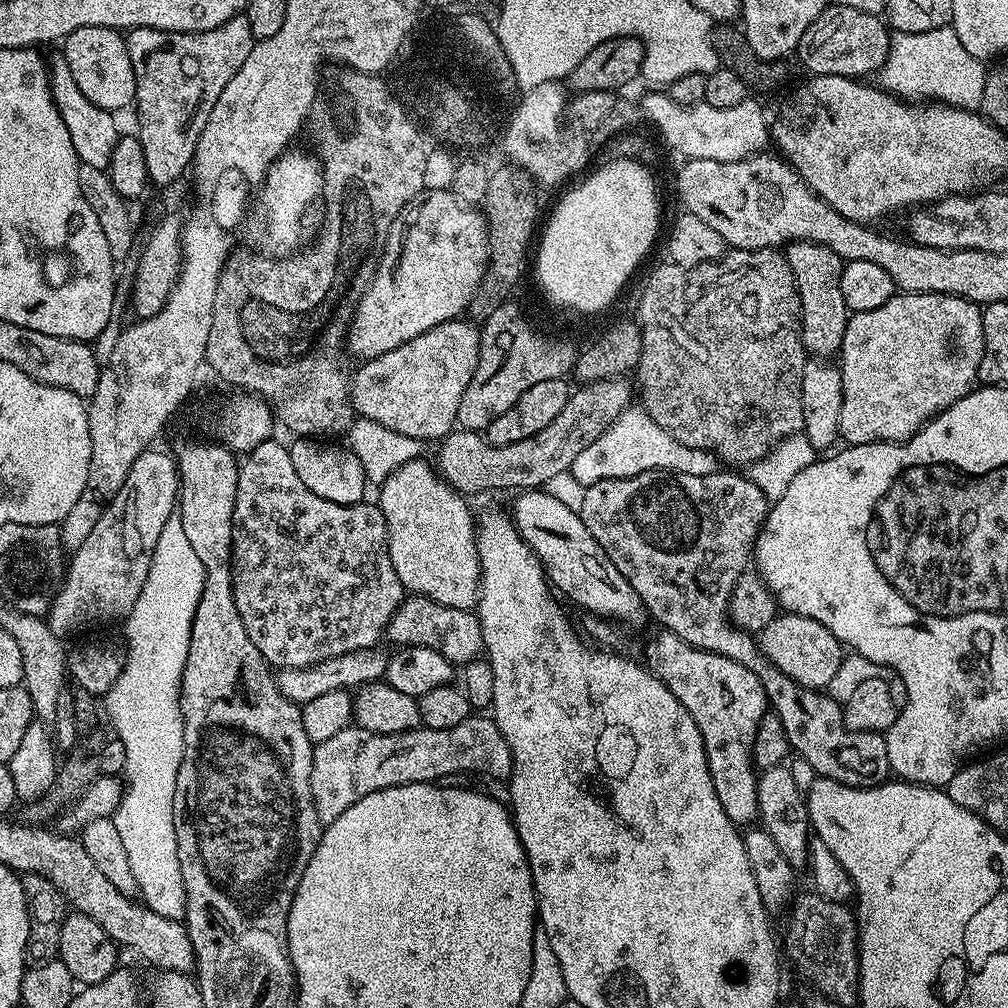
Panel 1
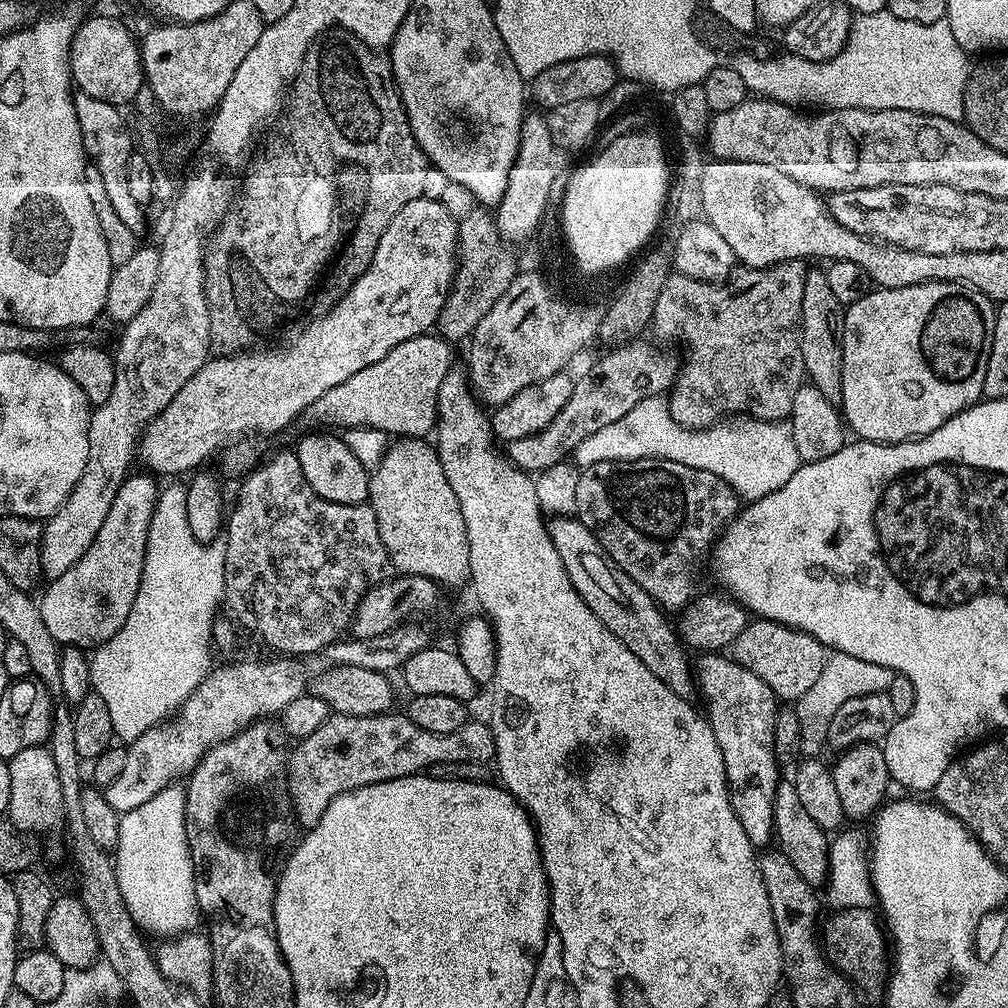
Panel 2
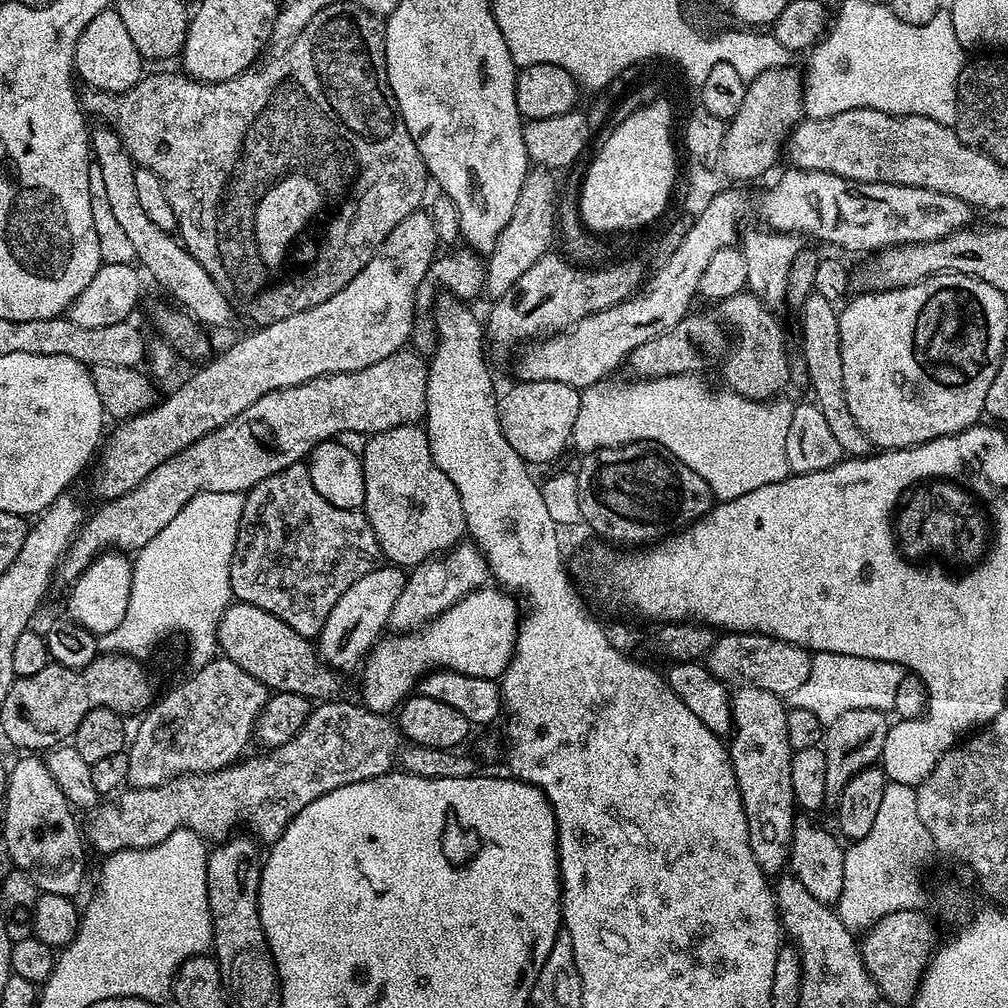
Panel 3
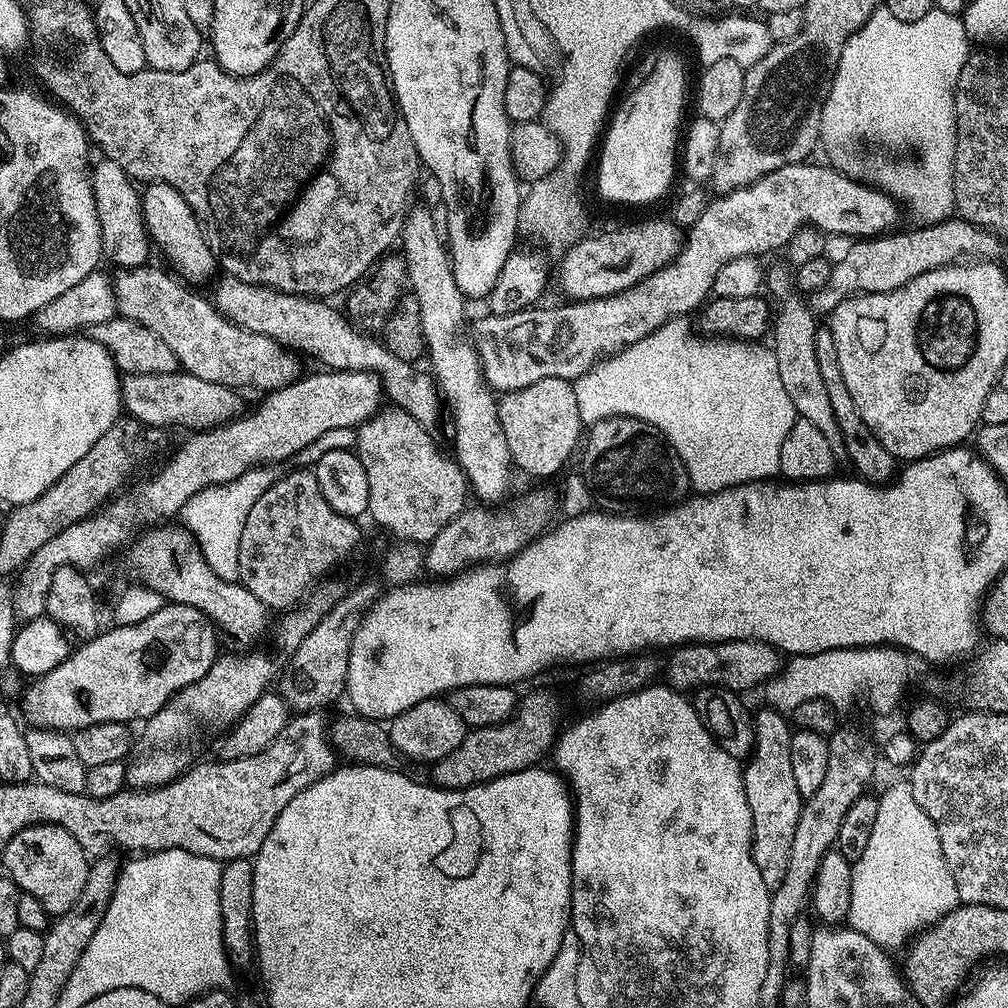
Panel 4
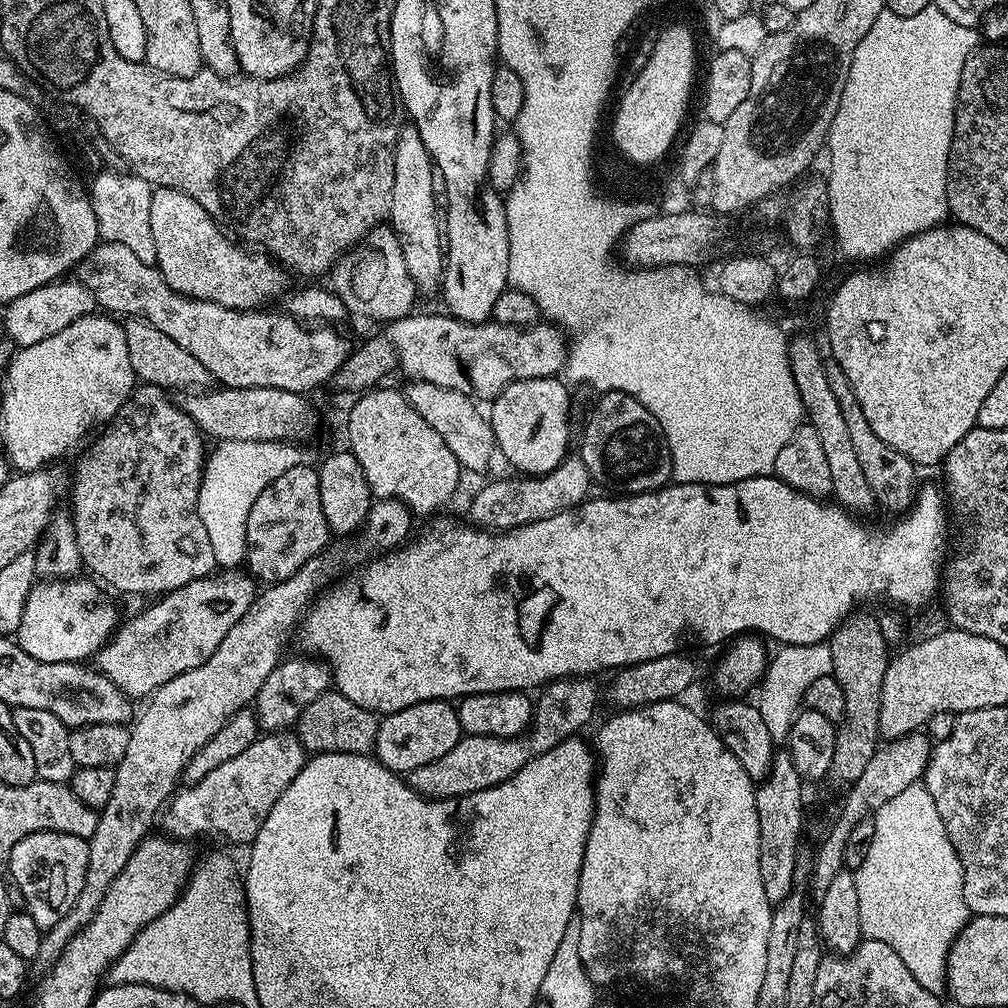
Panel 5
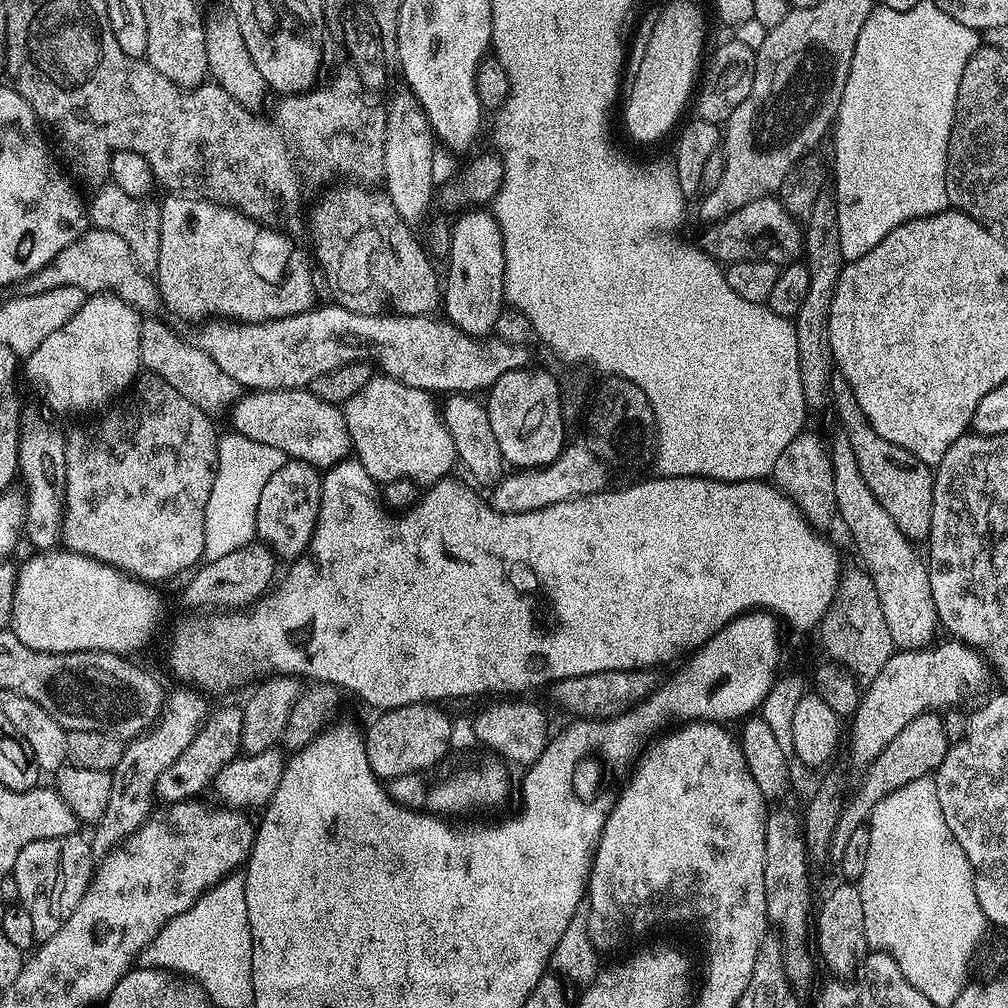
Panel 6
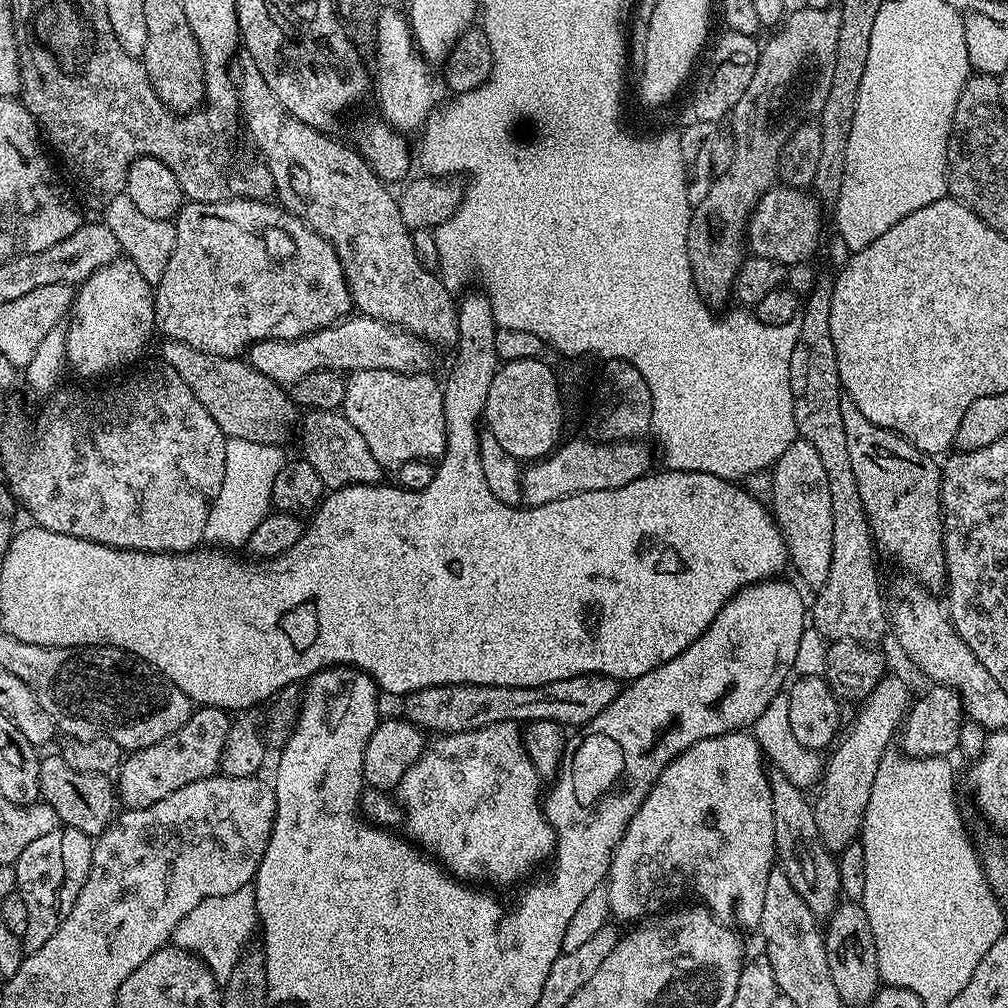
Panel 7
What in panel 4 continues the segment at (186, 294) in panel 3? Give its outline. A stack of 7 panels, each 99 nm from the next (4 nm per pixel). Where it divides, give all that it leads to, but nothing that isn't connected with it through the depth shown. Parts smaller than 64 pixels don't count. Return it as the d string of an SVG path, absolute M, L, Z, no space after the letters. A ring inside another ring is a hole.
M227 274L221 277L216 284L214 303L227 320L254 334L274 338L285 348L299 350L305 357L313 356L324 363L321 365L325 369L333 372L375 372L380 377L387 399L392 399L389 401L395 407L411 414L423 428L435 429L440 416L442 420L442 397L435 379L427 371L416 372L415 363L403 361L392 354L383 342L357 327L341 309L340 313L338 309L331 308L327 299L295 296L264 288L261 284L247 284Z

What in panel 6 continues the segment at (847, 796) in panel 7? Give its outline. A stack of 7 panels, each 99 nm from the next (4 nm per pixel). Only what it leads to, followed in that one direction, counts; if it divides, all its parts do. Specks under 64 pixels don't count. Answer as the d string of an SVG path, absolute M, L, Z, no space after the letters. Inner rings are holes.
M949 639L947 643L937 643L925 650L893 651L890 662L878 670L873 680L867 681L856 715L850 720L854 763L861 766L874 763L886 746L898 738L906 722L918 718L923 712L944 710L947 704L958 703L964 687L983 678L986 664L977 649L958 640Z

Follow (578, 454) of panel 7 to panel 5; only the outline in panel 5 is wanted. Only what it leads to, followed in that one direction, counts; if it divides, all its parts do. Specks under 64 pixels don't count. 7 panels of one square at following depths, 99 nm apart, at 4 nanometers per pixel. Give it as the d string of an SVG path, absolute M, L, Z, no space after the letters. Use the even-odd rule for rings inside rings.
M568 456L557 468L550 470L545 476L525 475L520 480L492 480L485 488L476 492L472 500L472 524L485 530L507 530L519 528L524 524L533 524L542 518L550 518L554 513L561 512L581 503L587 497L587 490L592 486L592 479L586 466L578 456Z

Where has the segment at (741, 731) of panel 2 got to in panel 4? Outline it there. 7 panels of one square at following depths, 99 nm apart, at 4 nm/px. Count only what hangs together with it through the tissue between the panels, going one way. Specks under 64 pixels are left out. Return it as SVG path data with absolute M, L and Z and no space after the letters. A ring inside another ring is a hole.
M764 706L760 713L755 713L754 723L752 752L743 765L744 789L746 802L750 802L754 866L758 866L762 882L766 882L771 890L782 886L782 878L786 878L786 865L790 862L790 845L794 842L794 829L798 826L802 797L798 794L790 763L794 728L789 717L771 706Z

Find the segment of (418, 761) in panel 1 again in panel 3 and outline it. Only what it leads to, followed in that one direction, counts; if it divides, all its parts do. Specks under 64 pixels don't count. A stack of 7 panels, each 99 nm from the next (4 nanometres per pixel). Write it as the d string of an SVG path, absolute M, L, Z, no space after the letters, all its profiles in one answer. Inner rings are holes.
M329 698L317 703L312 713L306 718L302 730L290 738L282 746L265 751L264 756L252 756L239 762L220 768L217 772L202 772L186 776L176 776L167 784L159 784L153 788L132 788L119 793L111 802L104 802L91 813L92 816L82 828L87 843L96 852L111 854L127 848L149 848L174 834L174 830L188 828L204 837L208 842L223 842L233 835L236 824L249 824L255 835L265 845L271 846L286 830L286 826L314 798L322 798L322 794L330 794L330 790L338 790L338 786L346 786L350 782L373 780L393 771L402 749L402 737L399 727L388 721L383 712L371 712L363 703L351 704L348 700Z

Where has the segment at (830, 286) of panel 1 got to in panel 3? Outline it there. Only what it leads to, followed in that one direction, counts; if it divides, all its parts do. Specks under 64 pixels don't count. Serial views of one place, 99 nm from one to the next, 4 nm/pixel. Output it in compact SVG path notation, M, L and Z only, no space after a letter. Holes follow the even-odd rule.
M813 291L802 305L804 313L800 316L800 334L804 338L804 362L808 366L808 378L816 394L814 403L826 414L826 423L830 426L834 438L844 448L845 453L852 454L856 444L865 443L864 433L854 422L848 404L844 401L846 386L842 382L842 338L840 337L840 312L831 300L822 298L822 294Z

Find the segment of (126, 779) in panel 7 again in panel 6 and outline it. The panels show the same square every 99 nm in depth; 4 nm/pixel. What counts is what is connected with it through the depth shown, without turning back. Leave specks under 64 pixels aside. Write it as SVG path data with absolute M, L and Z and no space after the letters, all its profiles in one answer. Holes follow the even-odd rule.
M240 706L220 708L213 716L211 713L203 721L200 731L196 733L190 746L186 746L186 750L182 750L182 754L178 754L178 758L174 762L170 762L170 766L166 766L166 770L162 770L162 774L158 774L155 799L164 800L160 802L165 805L177 804L183 800L199 797L201 795L199 792L204 792L207 788L209 791L213 787L217 774L229 762L241 755L243 713L243 707Z

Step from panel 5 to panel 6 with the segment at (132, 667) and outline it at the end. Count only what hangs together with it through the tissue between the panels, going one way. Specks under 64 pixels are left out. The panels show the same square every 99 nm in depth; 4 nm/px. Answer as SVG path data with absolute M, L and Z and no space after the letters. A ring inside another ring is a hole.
M247 544L242 546L242 550L233 550L223 558L209 560L203 566L197 567L191 573L192 581L189 582L184 596L192 604L209 604L212 610L238 610L259 600L273 587L274 577L277 575L276 563L277 557L268 544Z

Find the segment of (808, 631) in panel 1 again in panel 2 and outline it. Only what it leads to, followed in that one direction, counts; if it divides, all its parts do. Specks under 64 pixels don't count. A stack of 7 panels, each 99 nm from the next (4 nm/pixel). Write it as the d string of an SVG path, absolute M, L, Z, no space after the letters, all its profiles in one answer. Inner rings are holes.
M749 619L746 630L738 634L732 643L731 655L750 670L750 674L758 674L772 693L784 702L795 702L814 686L814 681L822 674L822 666L829 658L824 645L810 635L797 628L779 624L773 620Z

